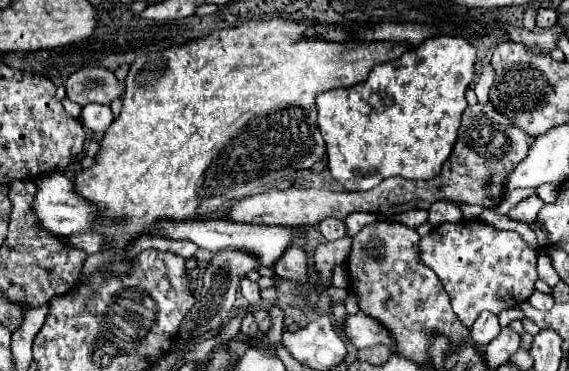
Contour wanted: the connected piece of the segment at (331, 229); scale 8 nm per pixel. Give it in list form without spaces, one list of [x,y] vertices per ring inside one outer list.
[[[325,218],[323,222],[319,222],[319,230],[325,236],[325,240],[337,240],[337,238],[343,238],[347,234],[345,224],[337,218]]]

